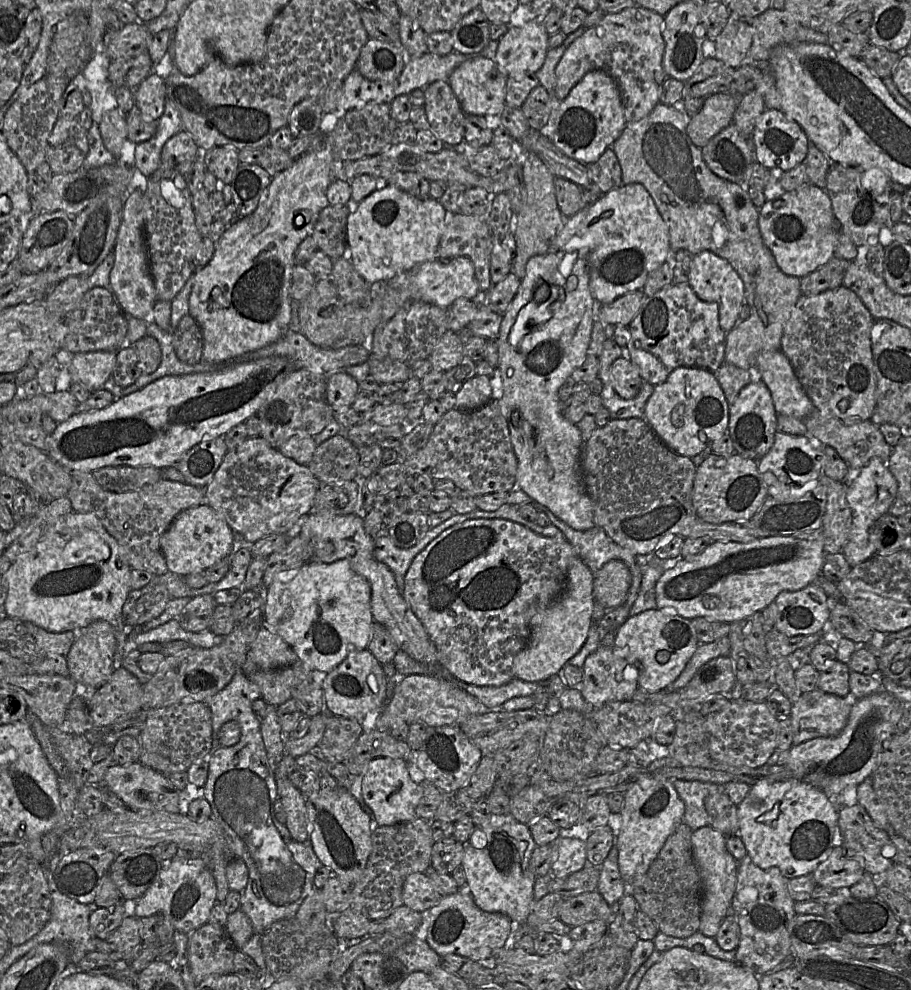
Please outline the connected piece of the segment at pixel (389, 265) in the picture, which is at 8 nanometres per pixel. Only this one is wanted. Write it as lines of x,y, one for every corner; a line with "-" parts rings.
387,185
378,188
360,203
350,200
347,205
350,214
346,223
346,250
343,257
352,263
358,274
369,284
390,280
419,264
439,259
437,250
447,225
447,211
439,200
419,199
395,186

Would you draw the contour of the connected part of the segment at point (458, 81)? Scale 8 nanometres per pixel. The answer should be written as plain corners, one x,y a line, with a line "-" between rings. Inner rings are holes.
469,57
453,70
448,83
465,115
501,116
505,108
506,79
498,65
488,57

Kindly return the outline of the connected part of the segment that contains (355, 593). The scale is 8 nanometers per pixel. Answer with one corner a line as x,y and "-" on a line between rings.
347,560
330,564
308,561
300,568
277,573
268,587
263,607
263,625
279,635
292,648
298,662
310,671
328,673
337,667
351,650
367,649
373,624
370,585
353,571

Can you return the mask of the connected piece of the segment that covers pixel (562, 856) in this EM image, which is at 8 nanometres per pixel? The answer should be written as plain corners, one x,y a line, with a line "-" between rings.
558,836
550,846
553,878
564,878
586,866
586,843
583,840

